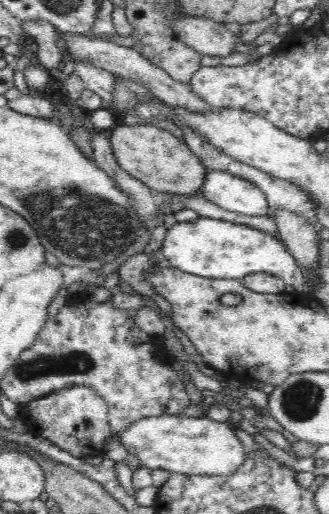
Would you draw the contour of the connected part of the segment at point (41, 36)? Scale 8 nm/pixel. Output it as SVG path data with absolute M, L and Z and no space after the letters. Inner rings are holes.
M22 21L21 27L28 38L36 48L36 57L40 65L46 70L52 68L62 68L63 63L67 61L62 50L56 46L57 28L46 21Z

